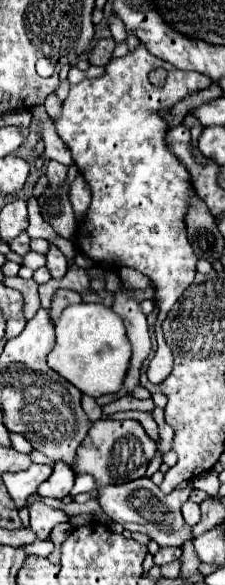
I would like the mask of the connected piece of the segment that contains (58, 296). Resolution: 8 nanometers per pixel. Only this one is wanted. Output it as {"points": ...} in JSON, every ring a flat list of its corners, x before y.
{"points":[[58,289,52,297,52,307,50,307,50,317,52,317,52,323,58,321,60,313,72,305,72,303,80,303,80,295,76,291,70,291,70,289]]}

